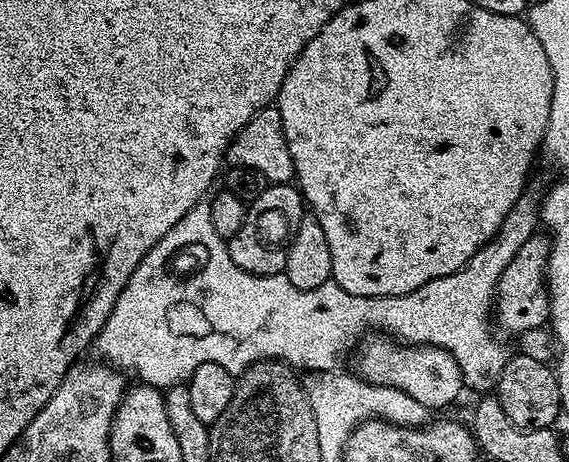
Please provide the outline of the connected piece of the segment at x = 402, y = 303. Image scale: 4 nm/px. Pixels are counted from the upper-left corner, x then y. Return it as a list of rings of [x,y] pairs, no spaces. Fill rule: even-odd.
[[[522,197],[515,201],[511,213],[503,217],[503,225],[495,233],[487,245],[483,245],[462,267],[455,273],[447,277],[435,277],[435,281],[427,281],[419,289],[415,289],[406,295],[386,295],[376,299],[368,299],[362,295],[352,295],[347,293],[338,283],[332,281],[319,285],[319,289],[295,289],[291,281],[284,273],[279,275],[252,275],[235,265],[231,261],[231,253],[226,240],[221,238],[219,233],[215,233],[215,225],[211,225],[211,209],[208,202],[196,203],[183,217],[183,229],[193,229],[189,235],[191,237],[205,237],[205,243],[209,247],[219,247],[219,263],[221,267],[213,269],[213,277],[207,279],[207,283],[213,279],[215,283],[209,283],[213,289],[205,289],[205,303],[201,311],[201,341],[171,341],[167,335],[163,337],[157,333],[155,327],[151,327],[151,319],[143,317],[143,311],[137,309],[127,309],[127,295],[125,303],[120,303],[119,307],[111,309],[111,317],[103,325],[103,329],[97,334],[95,340],[95,351],[108,366],[116,367],[122,372],[130,373],[134,371],[138,375],[142,384],[158,389],[168,389],[184,384],[189,376],[199,369],[199,365],[214,363],[223,365],[233,376],[238,376],[245,371],[251,363],[258,363],[260,359],[280,359],[283,363],[288,363],[294,369],[302,369],[312,373],[315,371],[335,371],[342,366],[345,354],[349,350],[352,352],[366,338],[365,330],[370,327],[370,332],[385,333],[396,337],[410,345],[424,345],[426,347],[438,347],[451,357],[459,365],[463,373],[463,381],[468,390],[481,391],[477,393],[489,393],[496,388],[499,377],[505,368],[507,352],[497,344],[498,336],[491,326],[491,312],[493,311],[493,301],[495,292],[499,285],[499,277],[503,277],[503,269],[507,269],[507,264],[515,253],[519,253],[519,248],[527,242],[527,237],[531,237],[538,230],[539,216],[541,214],[540,202],[535,198],[528,199]]]

